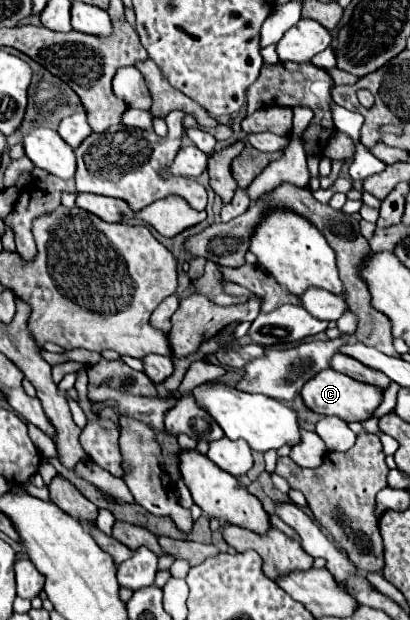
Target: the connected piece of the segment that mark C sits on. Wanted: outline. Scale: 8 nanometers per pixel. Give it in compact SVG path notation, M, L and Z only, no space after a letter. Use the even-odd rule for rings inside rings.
M325 369L319 375L315 375L313 379L309 379L303 385L299 395L301 395L303 403L311 411L315 411L319 415L335 415L335 417L341 417L347 423L351 423L351 421L365 421L377 409L377 405L383 401L383 395L381 395L381 391L377 387L353 381L351 377L341 375L341 373L333 371L333 369Z

